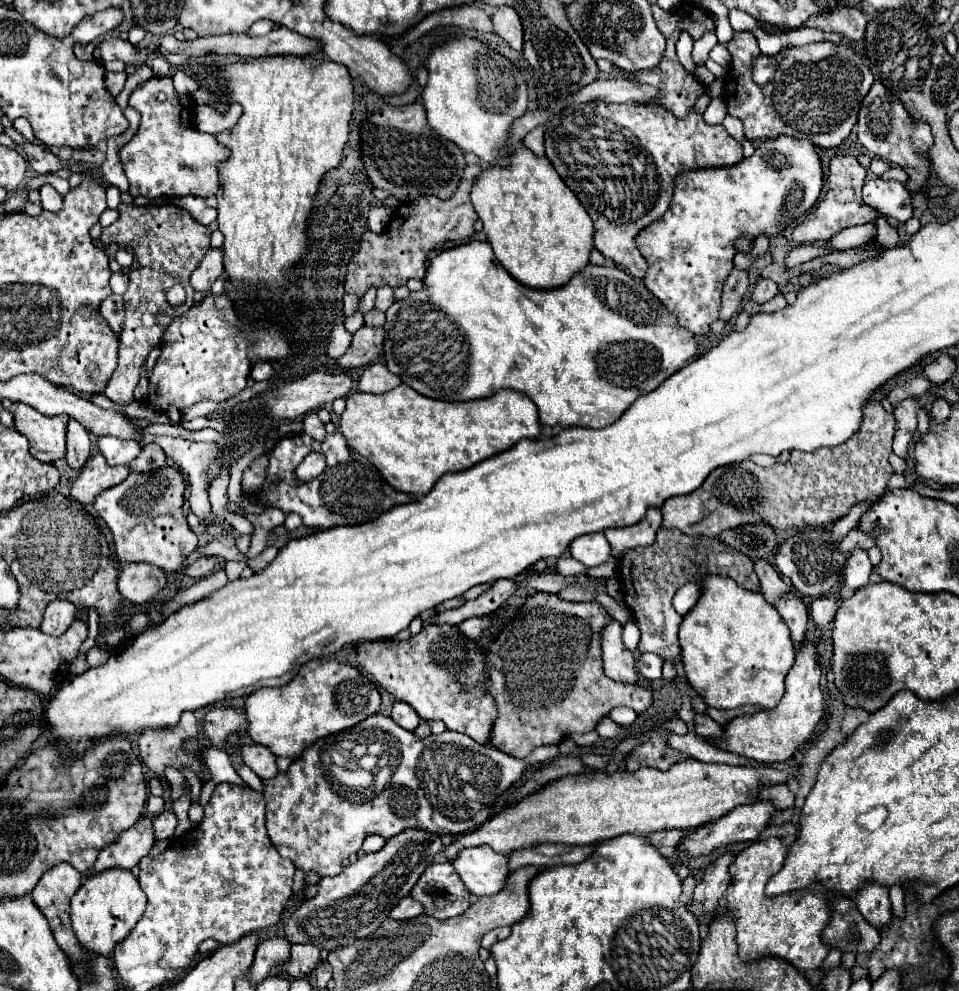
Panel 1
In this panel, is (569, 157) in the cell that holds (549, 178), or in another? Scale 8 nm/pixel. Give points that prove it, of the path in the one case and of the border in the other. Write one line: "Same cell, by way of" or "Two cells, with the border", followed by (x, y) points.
Two cells, with the border (544, 156), (547, 156), (547, 159), (551, 161), (557, 173), (567, 184), (567, 187), (573, 191), (581, 205), (585, 208), (585, 211), (590, 215)

